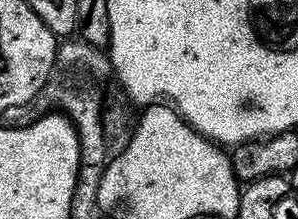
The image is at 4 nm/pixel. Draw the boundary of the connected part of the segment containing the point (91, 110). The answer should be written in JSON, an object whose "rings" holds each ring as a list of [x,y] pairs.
{"rings":[[[64,39],[57,44],[56,47],[56,58],[54,59],[54,63],[52,64],[52,74],[46,79],[46,83],[40,88],[39,93],[36,94],[36,100],[34,102],[35,108],[40,108],[40,111],[55,111],[58,113],[64,114],[65,117],[68,118],[69,121],[72,122],[72,125],[74,128],[76,128],[76,134],[80,136],[80,176],[76,178],[76,195],[75,200],[77,202],[84,201],[87,199],[95,198],[96,195],[96,188],[98,187],[98,183],[100,182],[100,175],[102,172],[102,161],[99,161],[100,157],[100,148],[103,147],[104,141],[105,141],[105,131],[102,124],[102,114],[105,110],[105,104],[106,104],[106,96],[104,97],[104,87],[108,83],[108,77],[110,81],[110,58],[105,52],[103,48],[100,49],[96,45],[91,45],[88,41],[72,41],[76,39]]]}

